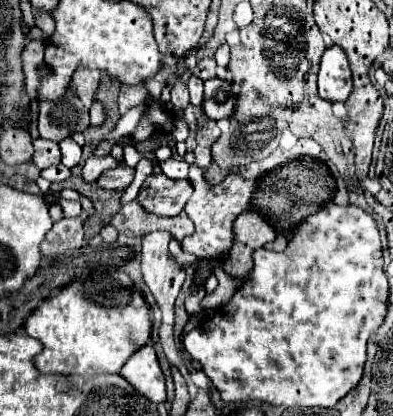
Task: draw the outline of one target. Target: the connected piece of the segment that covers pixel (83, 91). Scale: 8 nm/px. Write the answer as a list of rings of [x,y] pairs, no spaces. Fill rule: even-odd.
[[[78,67],[74,71],[72,81],[70,81],[70,89],[64,93],[64,97],[60,97],[56,101],[40,101],[40,117],[38,117],[40,137],[60,143],[62,139],[70,137],[74,131],[84,131],[90,125],[88,109],[94,101],[94,93],[98,89],[98,83],[100,83],[100,71]]]

